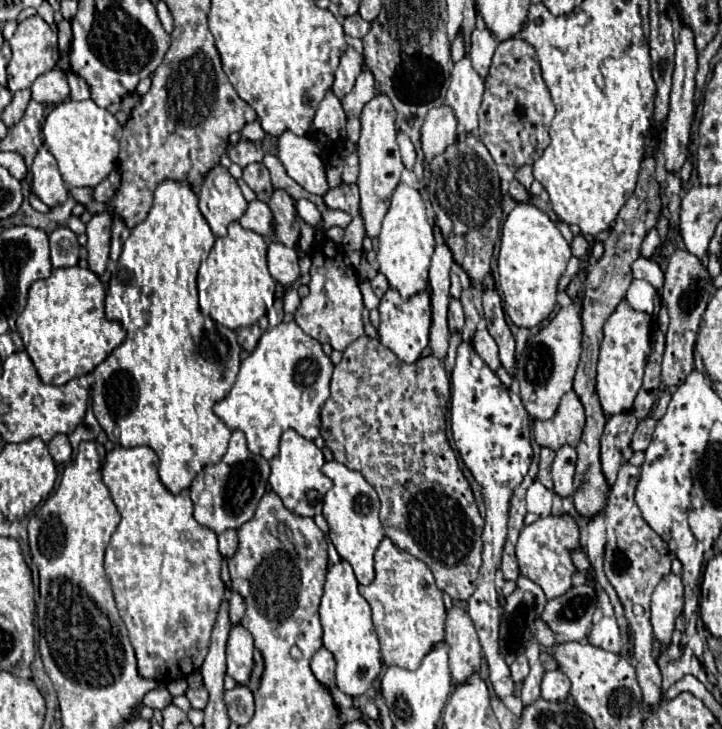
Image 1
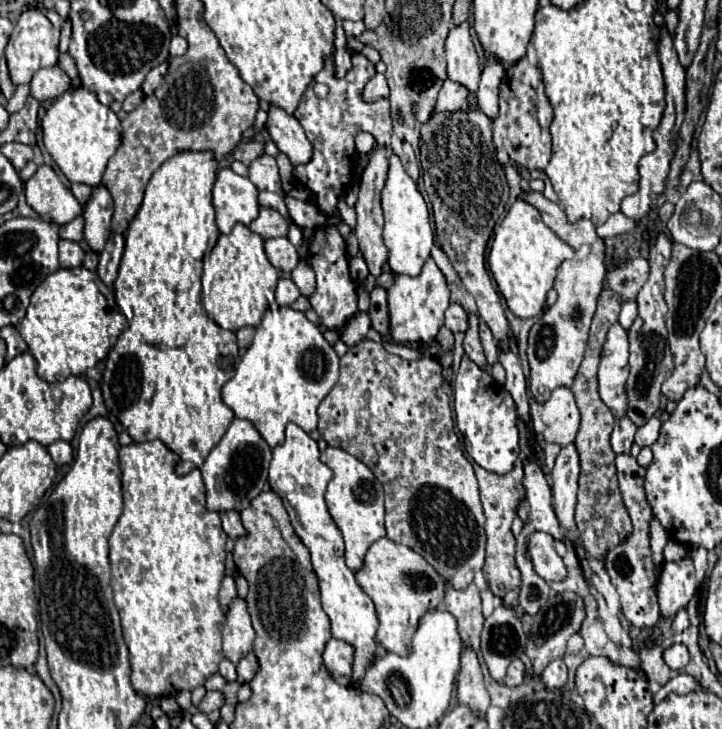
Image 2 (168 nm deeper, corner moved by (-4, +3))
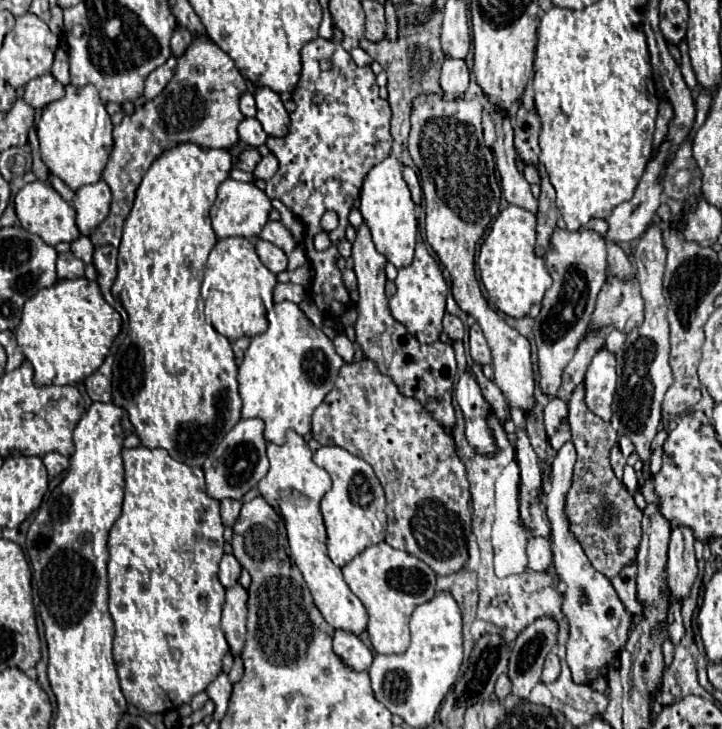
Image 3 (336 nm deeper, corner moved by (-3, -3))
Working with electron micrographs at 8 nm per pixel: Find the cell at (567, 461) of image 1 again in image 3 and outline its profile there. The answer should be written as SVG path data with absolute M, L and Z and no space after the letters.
M568 441L558 451L552 463L552 489L546 495L546 515L552 527L550 541L552 541L552 553L554 553L554 567L558 577L564 579L568 585L564 593L564 605L562 605L562 611L570 617L570 639L566 643L566 649L568 649L566 661L572 671L572 679L576 683L586 683L590 673L600 675L602 665L610 665L618 657L618 653L626 643L632 617L626 613L610 581L590 565L588 557L584 555L584 549L580 547L578 539L570 531L570 523L566 515L566 495L568 495L568 487L572 487L574 463L576 463L576 449L572 441Z

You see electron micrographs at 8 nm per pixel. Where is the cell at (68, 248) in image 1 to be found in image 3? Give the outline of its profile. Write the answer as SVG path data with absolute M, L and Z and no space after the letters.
M72 251L58 255L58 279L78 279L84 275L84 261L78 259Z

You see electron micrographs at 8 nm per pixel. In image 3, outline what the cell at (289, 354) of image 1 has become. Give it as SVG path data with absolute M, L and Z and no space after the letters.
M290 301L274 303L274 311L278 317L278 323L270 323L264 333L252 337L252 343L244 353L242 365L238 367L238 393L242 397L242 417L262 419L266 425L264 439L270 443L282 445L288 429L294 429L298 435L306 435L310 431L312 413L332 391L344 361L340 355L336 355L332 341L322 333L322 329L314 327L304 317L304 313L298 309L296 303L290 303Z

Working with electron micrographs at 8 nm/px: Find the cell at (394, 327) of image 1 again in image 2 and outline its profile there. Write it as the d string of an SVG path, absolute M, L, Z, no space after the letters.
M429 257L417 277L395 275L395 285L387 291L389 315L391 315L391 337L395 343L403 341L431 341L437 337L443 325L443 313L449 307L449 287L441 269Z

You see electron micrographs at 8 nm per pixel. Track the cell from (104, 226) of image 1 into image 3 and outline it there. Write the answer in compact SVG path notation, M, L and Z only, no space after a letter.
M104 181L84 185L76 191L72 205L76 209L76 225L82 235L90 237L92 231L108 217L110 199L112 195Z

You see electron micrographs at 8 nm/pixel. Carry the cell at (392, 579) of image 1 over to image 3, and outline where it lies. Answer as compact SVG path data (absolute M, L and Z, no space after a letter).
M376 543L356 555L344 569L344 581L368 611L368 635L376 653L404 653L410 643L408 621L412 611L436 595L436 573L420 559L392 549L388 543Z

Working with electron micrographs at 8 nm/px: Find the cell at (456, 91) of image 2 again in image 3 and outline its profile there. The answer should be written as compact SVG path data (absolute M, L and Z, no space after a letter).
M446 57L442 65L442 75L440 75L440 85L448 97L460 97L468 89L468 67L466 61L460 59L450 59Z

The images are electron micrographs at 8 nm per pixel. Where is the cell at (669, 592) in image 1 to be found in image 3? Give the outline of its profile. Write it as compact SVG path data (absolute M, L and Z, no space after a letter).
M680 527L672 531L666 573L668 573L670 595L676 601L684 601L686 597L690 597L690 587L694 585L698 575L692 545L694 545L694 535L690 529Z

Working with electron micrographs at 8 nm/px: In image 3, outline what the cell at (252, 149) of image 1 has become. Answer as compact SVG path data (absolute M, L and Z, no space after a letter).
M246 149L240 157L238 157L238 169L242 169L242 171L248 171L248 173L252 173L254 171L254 167L256 167L256 163L260 161L262 157L260 157L260 153L258 153L258 149Z

